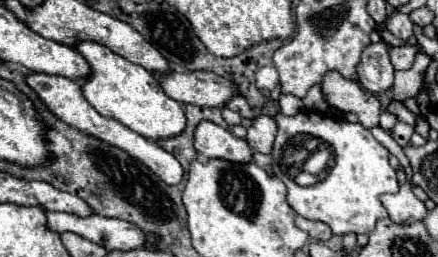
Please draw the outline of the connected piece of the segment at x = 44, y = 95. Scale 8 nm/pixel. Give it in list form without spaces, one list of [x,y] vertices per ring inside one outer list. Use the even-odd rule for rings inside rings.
[[[29,73],[27,75],[27,85],[39,95],[39,99],[49,107],[49,111],[59,117],[61,121],[65,121],[67,125],[83,131],[83,133],[89,133],[97,139],[103,139],[107,141],[109,145],[115,145],[123,151],[127,151],[131,157],[139,159],[141,163],[145,163],[157,177],[161,177],[165,183],[169,185],[177,185],[181,183],[183,179],[183,167],[181,163],[175,159],[175,155],[171,155],[169,151],[165,151],[163,147],[159,147],[153,139],[145,139],[143,135],[131,131],[129,127],[125,127],[123,123],[119,123],[117,119],[109,119],[109,117],[103,117],[97,113],[97,109],[93,105],[87,103],[87,99],[83,97],[81,93],[81,85],[79,81],[71,81],[67,77],[61,77],[61,75],[47,75],[47,73]]]

